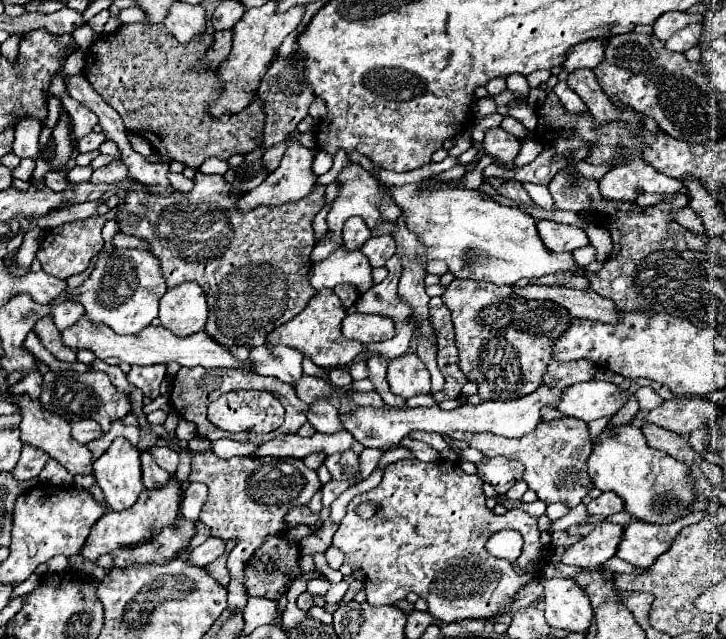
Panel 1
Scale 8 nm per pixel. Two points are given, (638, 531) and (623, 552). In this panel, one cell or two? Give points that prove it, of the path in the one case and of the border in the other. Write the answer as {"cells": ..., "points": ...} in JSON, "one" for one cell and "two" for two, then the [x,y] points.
{"cells":"one","points":[[631,543]]}

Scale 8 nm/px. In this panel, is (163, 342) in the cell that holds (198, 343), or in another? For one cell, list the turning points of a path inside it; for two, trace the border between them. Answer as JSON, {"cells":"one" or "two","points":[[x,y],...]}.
{"cells":"one","points":[[180,348]]}

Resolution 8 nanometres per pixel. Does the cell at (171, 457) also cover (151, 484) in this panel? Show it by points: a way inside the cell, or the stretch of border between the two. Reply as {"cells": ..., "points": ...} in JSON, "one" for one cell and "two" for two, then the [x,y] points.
{"cells":"two","points":[[148,449],[156,464],[173,475]]}

